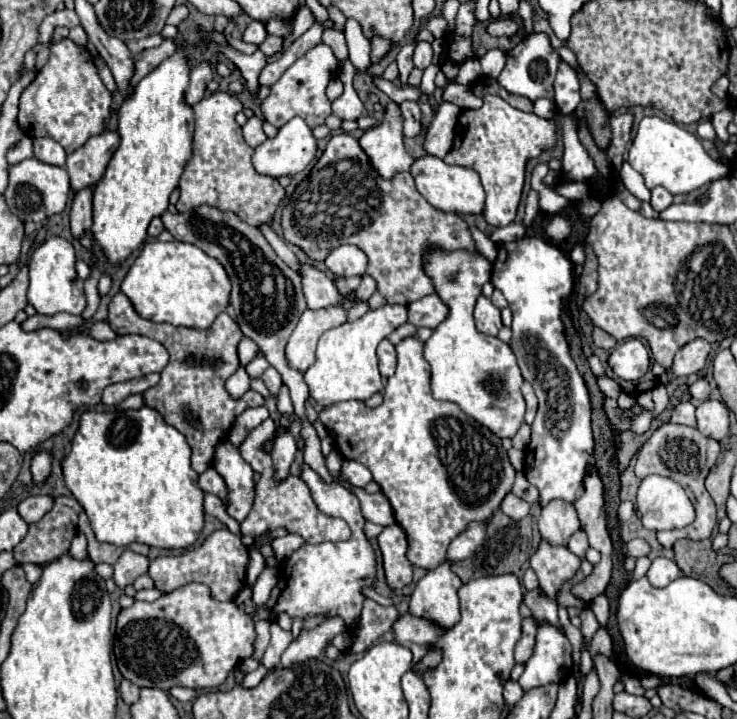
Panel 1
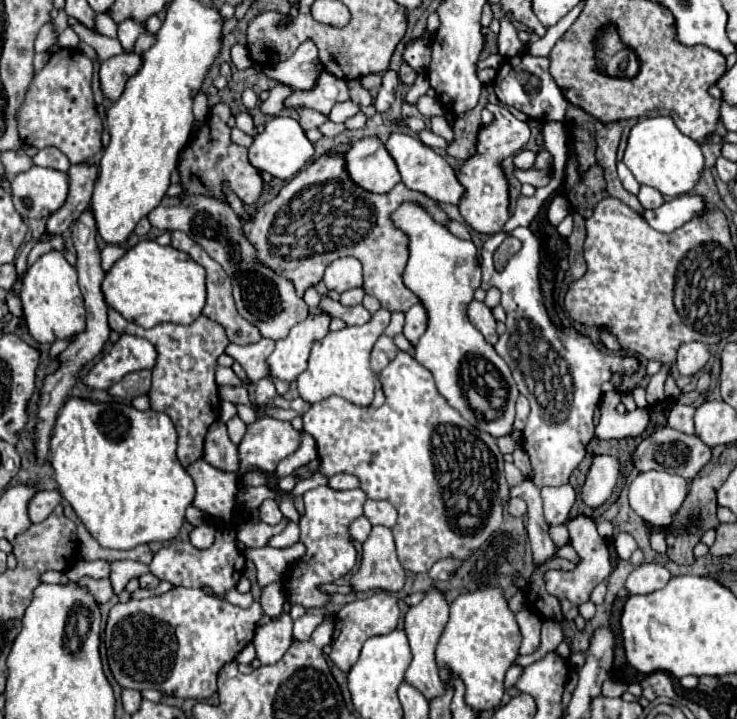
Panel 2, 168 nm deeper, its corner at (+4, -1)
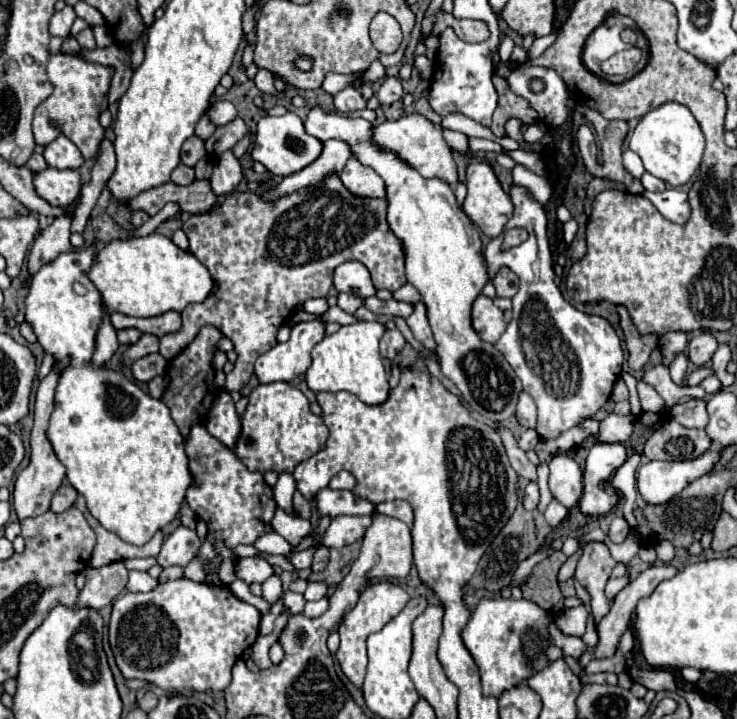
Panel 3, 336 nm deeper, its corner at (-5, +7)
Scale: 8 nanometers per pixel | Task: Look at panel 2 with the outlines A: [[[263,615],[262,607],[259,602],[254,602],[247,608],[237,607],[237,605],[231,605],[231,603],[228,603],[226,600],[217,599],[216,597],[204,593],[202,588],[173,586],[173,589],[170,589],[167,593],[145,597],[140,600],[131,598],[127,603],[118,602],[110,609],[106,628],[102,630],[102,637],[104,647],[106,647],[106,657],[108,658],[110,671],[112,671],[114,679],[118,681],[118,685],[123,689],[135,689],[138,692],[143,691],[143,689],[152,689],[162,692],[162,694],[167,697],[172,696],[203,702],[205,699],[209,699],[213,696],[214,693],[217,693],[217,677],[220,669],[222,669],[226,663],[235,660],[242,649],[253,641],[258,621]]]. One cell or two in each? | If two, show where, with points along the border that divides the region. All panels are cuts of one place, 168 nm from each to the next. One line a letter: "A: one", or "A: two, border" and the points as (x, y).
A: one

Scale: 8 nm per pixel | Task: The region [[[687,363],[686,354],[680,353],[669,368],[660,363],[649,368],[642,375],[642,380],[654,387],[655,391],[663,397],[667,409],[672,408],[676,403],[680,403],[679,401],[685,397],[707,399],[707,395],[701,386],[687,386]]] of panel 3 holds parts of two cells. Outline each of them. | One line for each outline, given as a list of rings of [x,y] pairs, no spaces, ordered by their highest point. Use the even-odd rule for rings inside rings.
[[[680,353],[675,357],[673,363],[668,368],[671,379],[676,385],[684,386],[686,384],[686,378],[688,373],[688,357],[685,353]]]
[[[662,363],[649,368],[644,375],[642,380],[645,383],[654,387],[655,391],[663,397],[667,409],[672,408],[682,398],[689,397],[694,399],[707,399],[707,395],[701,386],[684,386],[676,385],[671,379],[670,372],[667,367]]]

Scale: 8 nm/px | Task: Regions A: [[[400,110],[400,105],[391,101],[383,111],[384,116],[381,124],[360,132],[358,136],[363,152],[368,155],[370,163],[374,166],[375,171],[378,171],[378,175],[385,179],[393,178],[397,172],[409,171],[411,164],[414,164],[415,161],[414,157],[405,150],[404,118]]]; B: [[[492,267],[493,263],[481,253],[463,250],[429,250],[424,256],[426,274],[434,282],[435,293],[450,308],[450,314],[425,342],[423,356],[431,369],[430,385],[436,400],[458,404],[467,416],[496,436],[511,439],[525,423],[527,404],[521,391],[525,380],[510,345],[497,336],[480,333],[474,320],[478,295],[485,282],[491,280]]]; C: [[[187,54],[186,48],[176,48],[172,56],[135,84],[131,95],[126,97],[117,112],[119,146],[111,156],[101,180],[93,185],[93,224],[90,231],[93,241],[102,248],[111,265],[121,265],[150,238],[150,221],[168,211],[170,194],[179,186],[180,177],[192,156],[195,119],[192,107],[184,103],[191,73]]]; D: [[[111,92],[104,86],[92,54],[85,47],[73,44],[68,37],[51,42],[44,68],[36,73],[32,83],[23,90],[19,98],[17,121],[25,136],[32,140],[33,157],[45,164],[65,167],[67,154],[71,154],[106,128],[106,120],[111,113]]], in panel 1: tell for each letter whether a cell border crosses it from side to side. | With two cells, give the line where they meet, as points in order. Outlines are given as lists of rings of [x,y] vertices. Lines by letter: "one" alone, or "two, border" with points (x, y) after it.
A: one
B: one
C: one
D: two, border (30, 138), (48, 135), (67, 153)

